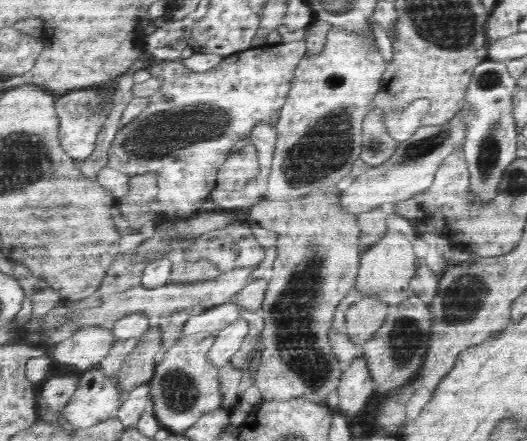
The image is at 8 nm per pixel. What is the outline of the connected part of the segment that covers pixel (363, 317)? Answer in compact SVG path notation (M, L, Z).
M362 299L360 303L352 305L346 315L344 331L348 337L360 348L366 343L386 321L388 305L380 299Z

